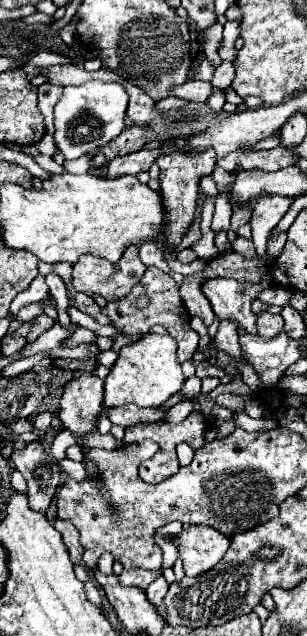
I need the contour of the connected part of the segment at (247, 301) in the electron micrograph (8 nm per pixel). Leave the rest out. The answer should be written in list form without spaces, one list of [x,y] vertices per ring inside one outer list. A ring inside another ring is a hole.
[[[214,278],[204,282],[204,294],[210,300],[216,316],[220,320],[230,318],[238,324],[238,328],[246,330],[248,334],[256,334],[256,316],[250,310],[252,300],[268,288],[268,282],[262,280],[260,284],[238,286],[236,280],[228,278]]]

